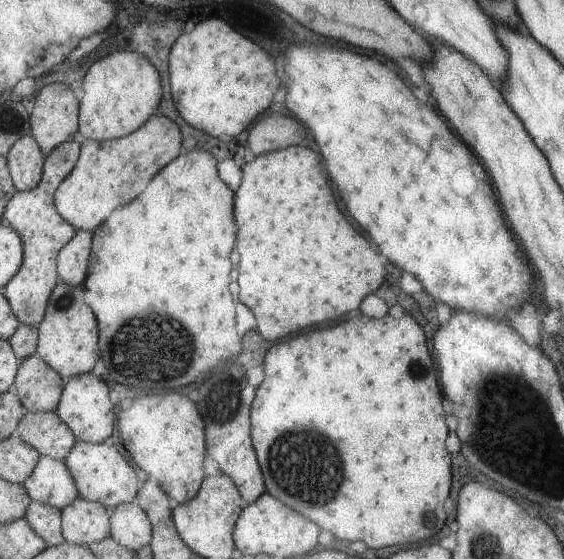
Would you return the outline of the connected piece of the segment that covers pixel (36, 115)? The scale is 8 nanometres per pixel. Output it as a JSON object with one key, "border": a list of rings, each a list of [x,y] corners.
{"border":[[[50,83],[43,86],[37,96],[31,99],[33,109],[29,114],[31,137],[38,144],[41,153],[46,156],[59,144],[72,141],[78,137],[77,122],[79,115],[79,102],[72,90],[64,84]]]}

